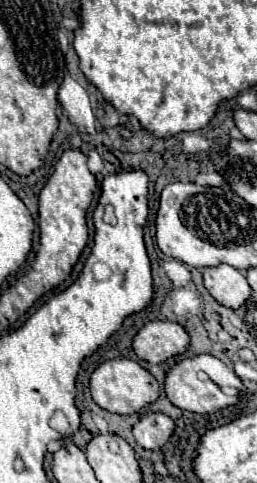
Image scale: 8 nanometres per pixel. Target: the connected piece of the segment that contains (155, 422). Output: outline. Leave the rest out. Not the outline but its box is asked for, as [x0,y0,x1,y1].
[134,413,174,449]

